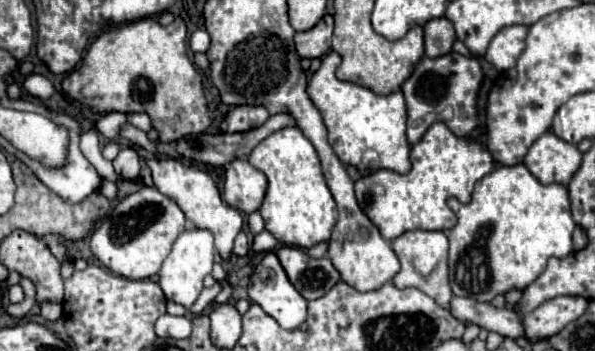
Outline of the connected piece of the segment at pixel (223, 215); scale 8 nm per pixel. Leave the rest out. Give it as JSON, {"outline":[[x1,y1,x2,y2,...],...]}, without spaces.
{"outline":[[133,147,145,161,147,165,151,167,153,171,153,181,155,181,155,187,163,193,163,195,169,195,179,207,181,211,185,213,185,217,197,227,197,229,207,229,213,233,215,237,215,249,219,251,221,259,223,261,229,261,231,255,233,255,233,241,235,237,239,235,241,227,243,227,243,217,239,215,237,209,229,207,225,201,221,201,221,195,219,195,219,189,217,185,213,183,213,177,209,171,203,171,199,169,197,165,185,165,177,159,155,159,149,151,145,151,143,147]]}

